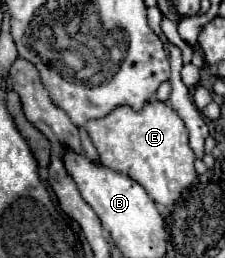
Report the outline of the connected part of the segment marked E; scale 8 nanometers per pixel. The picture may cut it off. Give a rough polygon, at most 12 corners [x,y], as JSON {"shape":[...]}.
{"shape":[[163,101],[87,123],[103,165],[173,205],[197,179]]}

